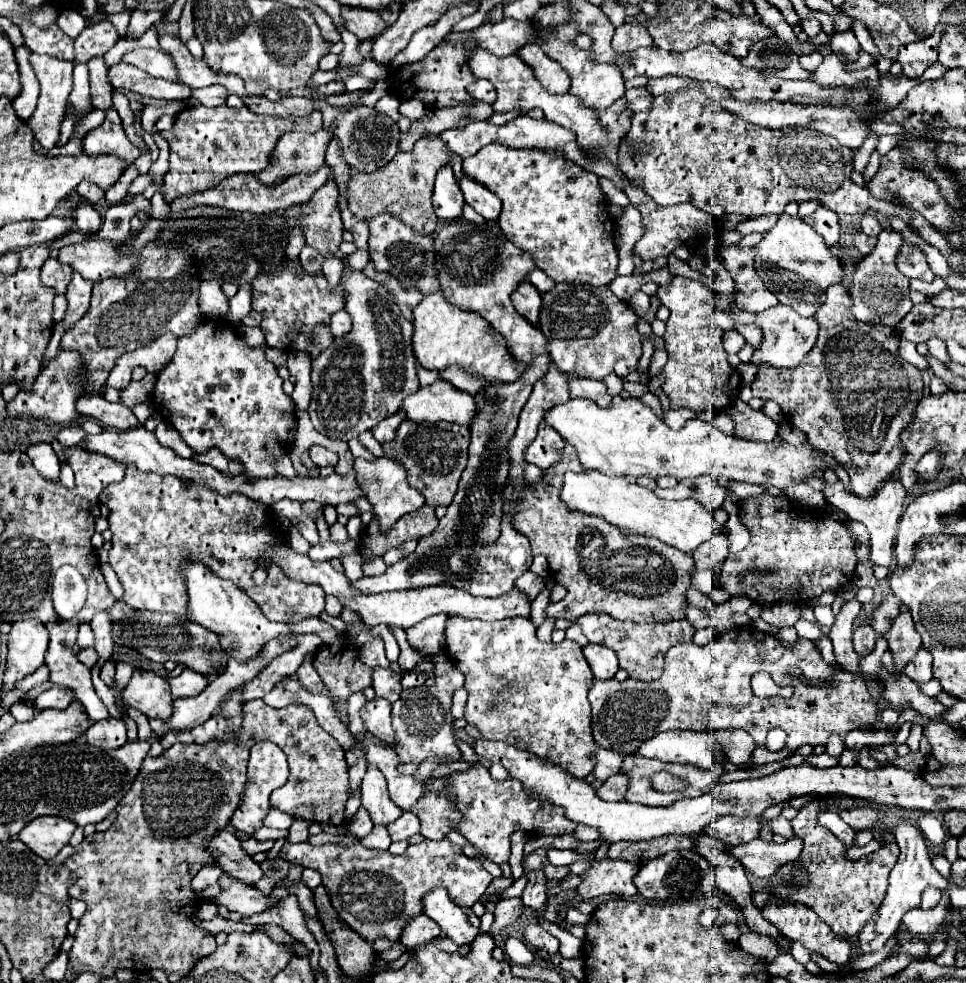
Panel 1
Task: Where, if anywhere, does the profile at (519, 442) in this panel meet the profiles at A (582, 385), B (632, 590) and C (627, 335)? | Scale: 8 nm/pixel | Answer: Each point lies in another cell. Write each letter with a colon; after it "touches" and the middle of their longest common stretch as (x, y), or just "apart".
A: touches (568, 387)
B: touches (522, 493)
C: touches (560, 369)

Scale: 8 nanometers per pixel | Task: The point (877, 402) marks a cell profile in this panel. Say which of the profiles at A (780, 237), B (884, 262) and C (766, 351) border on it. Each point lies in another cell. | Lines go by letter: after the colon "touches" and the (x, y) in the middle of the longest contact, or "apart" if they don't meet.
A: touches (824, 297)
B: touches (862, 321)
C: touches (801, 360)

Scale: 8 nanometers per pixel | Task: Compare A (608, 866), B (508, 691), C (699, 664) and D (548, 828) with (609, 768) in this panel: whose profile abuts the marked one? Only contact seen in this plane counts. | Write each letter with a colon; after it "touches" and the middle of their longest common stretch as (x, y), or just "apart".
A: apart
B: touches (595, 759)
C: touches (611, 749)
D: apart

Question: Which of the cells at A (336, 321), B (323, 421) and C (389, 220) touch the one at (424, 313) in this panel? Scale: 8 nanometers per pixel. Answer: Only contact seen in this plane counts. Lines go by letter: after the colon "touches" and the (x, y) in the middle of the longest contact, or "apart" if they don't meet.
A: apart
B: touches (411, 342)
C: touches (432, 293)

